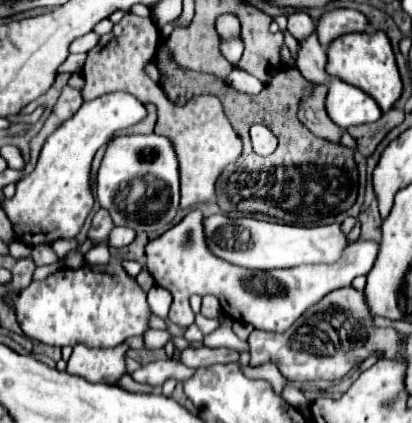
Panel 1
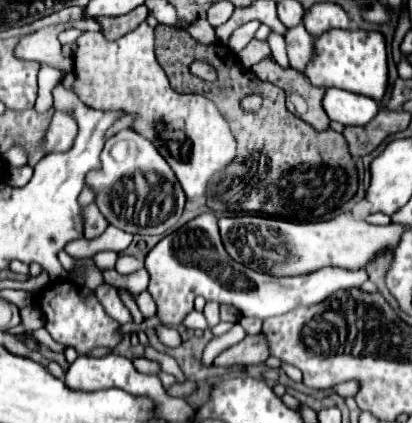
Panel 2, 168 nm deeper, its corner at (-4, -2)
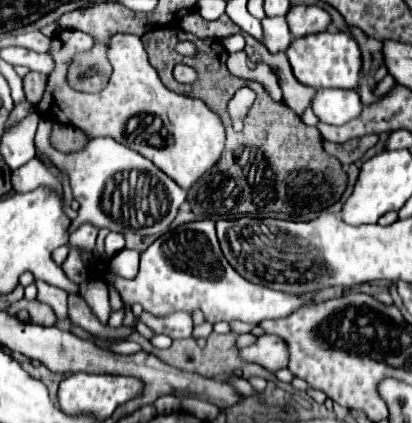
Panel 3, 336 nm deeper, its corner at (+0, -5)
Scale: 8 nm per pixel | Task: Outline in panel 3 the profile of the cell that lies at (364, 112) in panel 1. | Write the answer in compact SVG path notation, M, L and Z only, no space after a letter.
M320 89L312 101L312 111L322 123L344 125L362 115L362 101L358 91Z

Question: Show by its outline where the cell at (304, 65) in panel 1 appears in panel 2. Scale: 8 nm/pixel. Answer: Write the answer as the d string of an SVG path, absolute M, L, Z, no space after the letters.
M300 24L296 28L288 28L284 34L286 40L286 54L288 62L296 70L304 70L304 66L312 60L314 56L314 38L306 32L306 28Z

